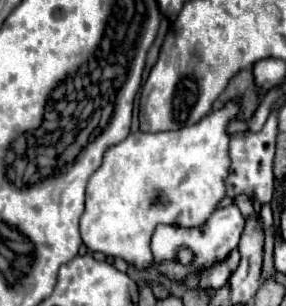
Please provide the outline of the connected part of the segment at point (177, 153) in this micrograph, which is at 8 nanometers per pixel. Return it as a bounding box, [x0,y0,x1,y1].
[81,103,239,269]

